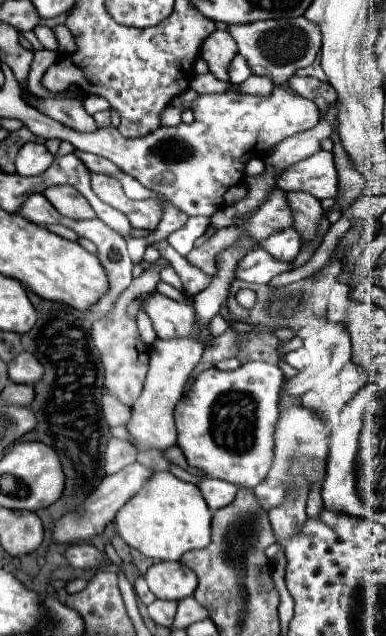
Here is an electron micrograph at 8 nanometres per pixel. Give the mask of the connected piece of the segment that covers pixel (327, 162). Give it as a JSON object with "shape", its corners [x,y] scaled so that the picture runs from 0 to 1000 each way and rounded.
{"shape":[[[824,236],[803,248],[762,258],[720,280],[720,296],[731,299],[788,299],[824,314],[870,311],[876,305],[876,270],[865,258],[865,242]]]}

